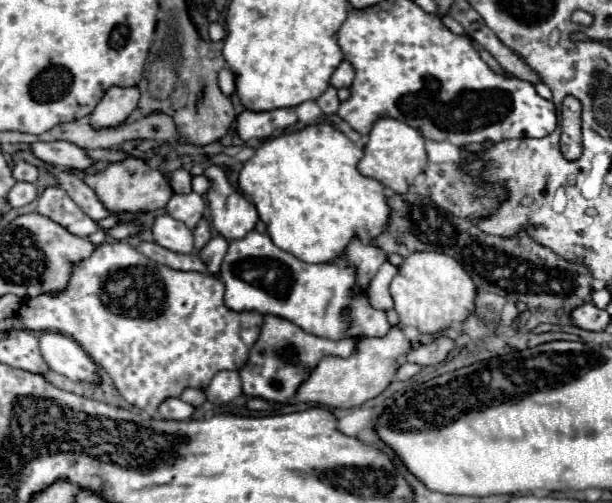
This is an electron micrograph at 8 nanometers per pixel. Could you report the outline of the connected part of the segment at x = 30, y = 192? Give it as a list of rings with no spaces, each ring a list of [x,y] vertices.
[[[17,182],[11,190],[9,190],[9,206],[13,208],[19,208],[19,206],[25,206],[29,204],[31,200],[35,200],[37,196],[37,186],[35,184],[29,184],[29,182]]]

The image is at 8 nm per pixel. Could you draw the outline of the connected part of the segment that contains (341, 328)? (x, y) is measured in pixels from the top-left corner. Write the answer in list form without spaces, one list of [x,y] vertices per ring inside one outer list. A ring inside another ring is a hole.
[[[251,230],[241,240],[229,242],[229,252],[223,258],[219,276],[225,282],[225,304],[235,312],[255,310],[259,314],[281,316],[297,324],[301,330],[329,340],[339,340],[345,336],[385,336],[391,328],[387,322],[387,314],[371,306],[367,292],[357,290],[357,272],[353,272],[353,268],[339,264],[307,264],[291,252],[277,248],[267,234],[261,234],[257,230]]]

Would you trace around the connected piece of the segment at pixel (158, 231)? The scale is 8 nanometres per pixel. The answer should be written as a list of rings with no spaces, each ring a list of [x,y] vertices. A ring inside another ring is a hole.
[[[163,214],[153,224],[153,238],[159,246],[169,248],[173,252],[191,254],[193,252],[193,232],[185,228],[179,220],[171,218],[169,214]]]

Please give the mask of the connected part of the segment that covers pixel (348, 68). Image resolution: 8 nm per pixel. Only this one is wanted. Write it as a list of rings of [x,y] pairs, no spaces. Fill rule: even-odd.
[[[343,60],[339,66],[337,66],[337,70],[333,72],[333,76],[331,76],[331,86],[333,88],[349,88],[351,86],[351,82],[353,82],[353,76],[355,76],[355,72],[353,72],[353,66],[347,62],[347,60]]]

